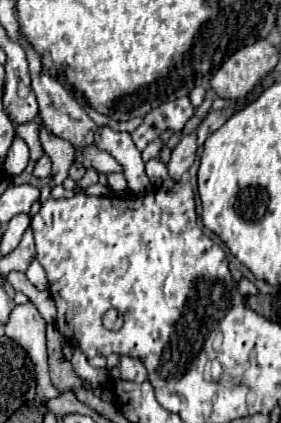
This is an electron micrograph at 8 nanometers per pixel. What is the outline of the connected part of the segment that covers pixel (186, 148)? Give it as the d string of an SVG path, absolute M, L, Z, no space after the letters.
M188 134L180 140L180 144L172 150L170 162L168 162L168 174L172 180L180 180L182 174L192 166L196 156L196 136Z

